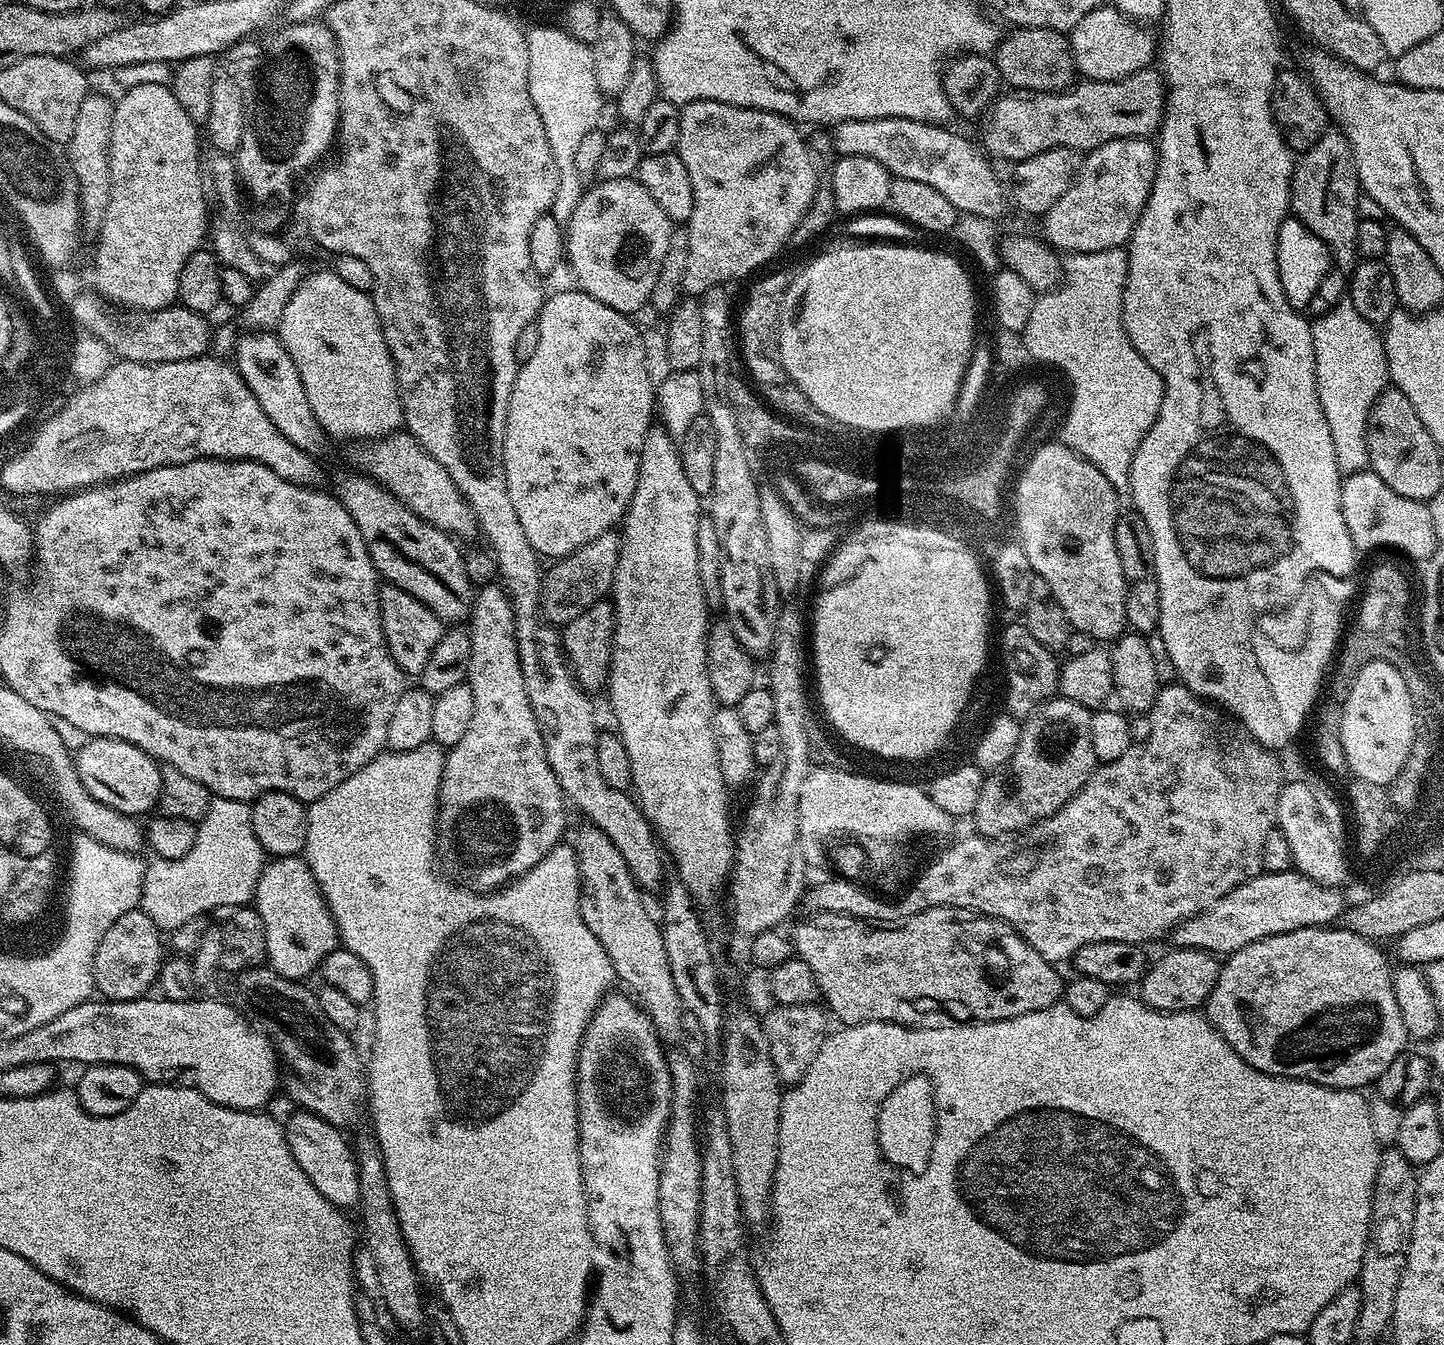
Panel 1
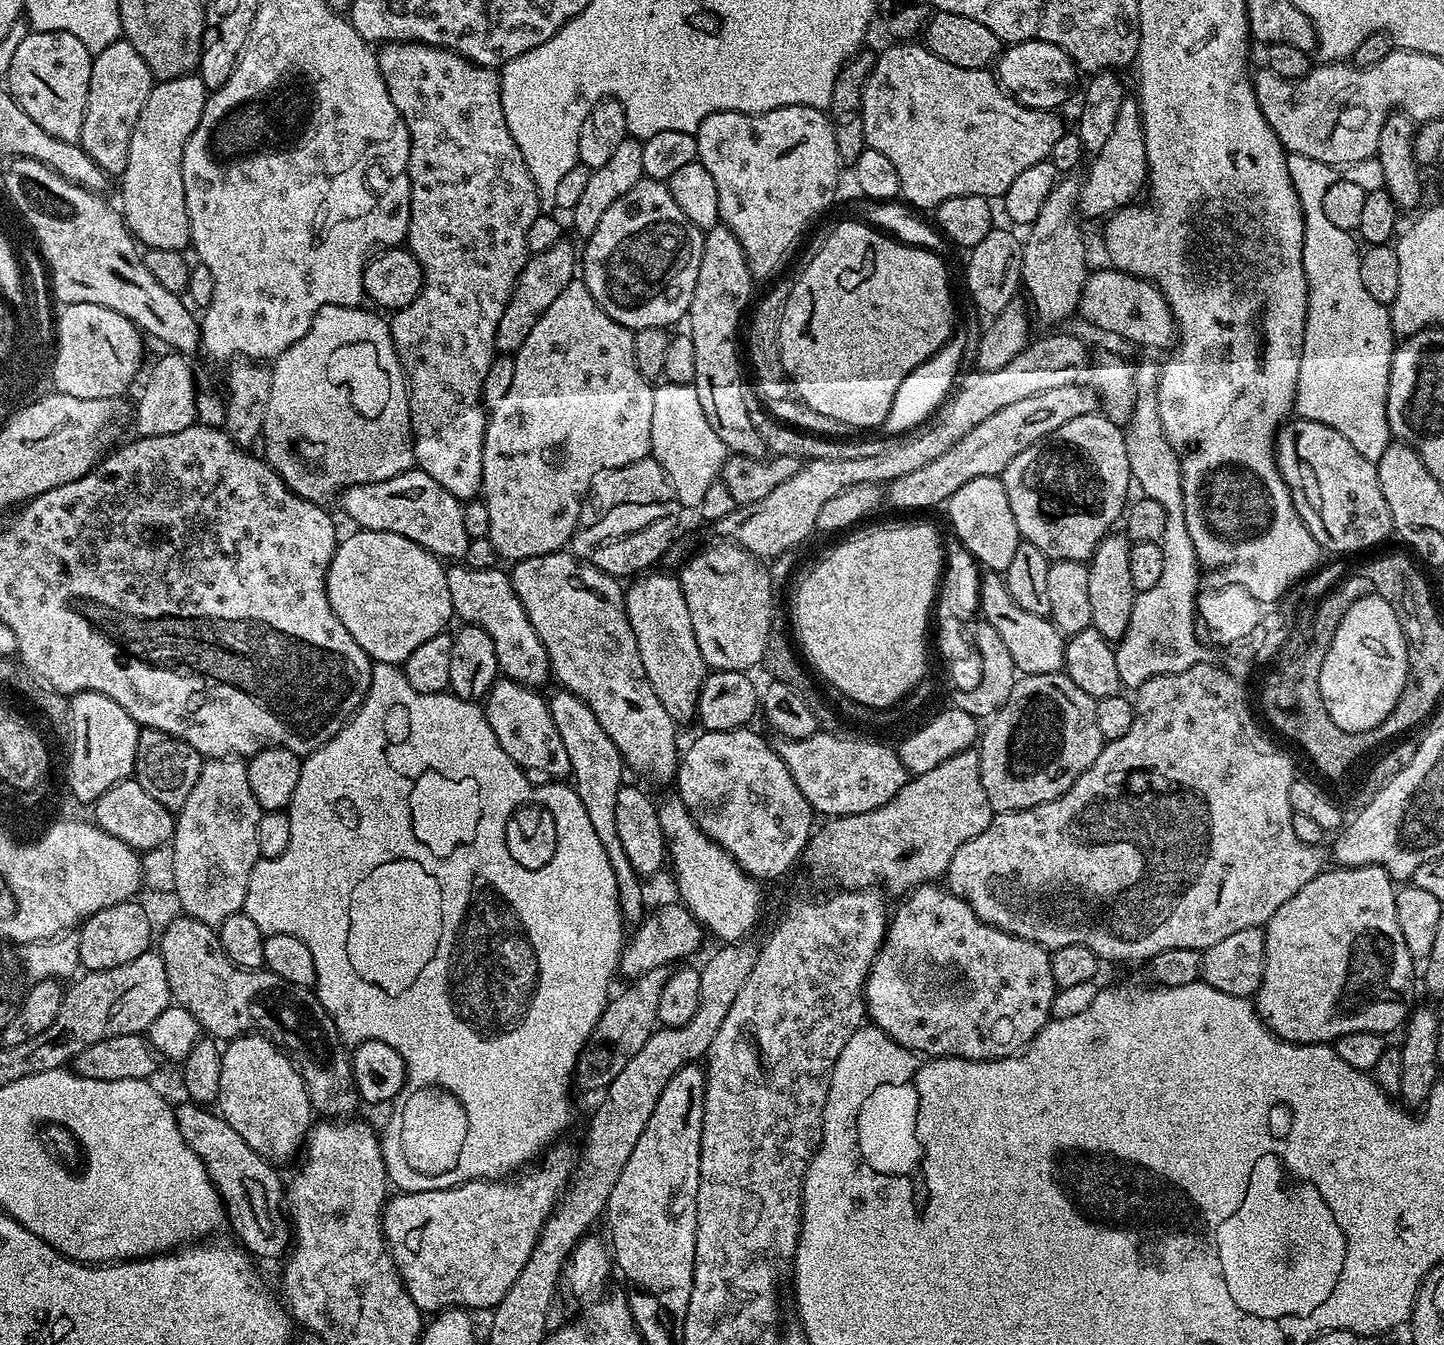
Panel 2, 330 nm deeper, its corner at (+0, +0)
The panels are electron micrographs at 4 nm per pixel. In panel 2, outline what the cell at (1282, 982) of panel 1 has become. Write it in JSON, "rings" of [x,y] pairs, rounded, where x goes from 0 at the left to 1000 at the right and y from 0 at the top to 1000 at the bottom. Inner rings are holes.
{"rings":[[[953,642],[940,645],[922,644],[904,656],[896,668],[885,674],[875,690],[877,715],[873,735],[868,741],[873,759],[883,770],[893,776],[922,776],[932,769],[962,769],[974,759],[979,714],[968,689],[967,662],[961,647]]]}

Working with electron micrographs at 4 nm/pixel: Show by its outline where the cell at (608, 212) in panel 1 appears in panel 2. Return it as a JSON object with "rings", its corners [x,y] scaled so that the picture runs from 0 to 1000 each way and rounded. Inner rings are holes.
{"rings":[[[448,132],[443,134],[438,140],[434,141],[434,144],[431,144],[431,147],[428,147],[428,150],[425,150],[425,153],[422,153],[422,156],[420,156],[420,159],[417,159],[414,168],[411,168],[411,174],[406,176],[405,181],[407,182],[403,184],[403,207],[409,216],[409,219],[417,228],[417,230],[420,230],[420,233],[422,233],[422,236],[425,236],[431,242],[443,245],[444,244],[462,245],[463,241],[468,241],[470,238],[472,240],[476,236],[476,228],[481,222],[481,213],[483,210],[483,198],[486,195],[488,172],[479,167],[478,162],[475,162],[475,159],[472,159],[472,156],[470,156],[470,150],[467,150],[462,136]]]}

